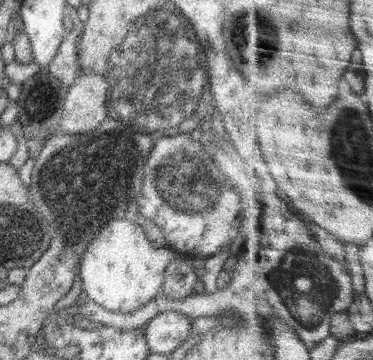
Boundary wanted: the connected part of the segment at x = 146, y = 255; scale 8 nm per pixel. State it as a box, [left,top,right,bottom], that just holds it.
[79,219,176,313]

